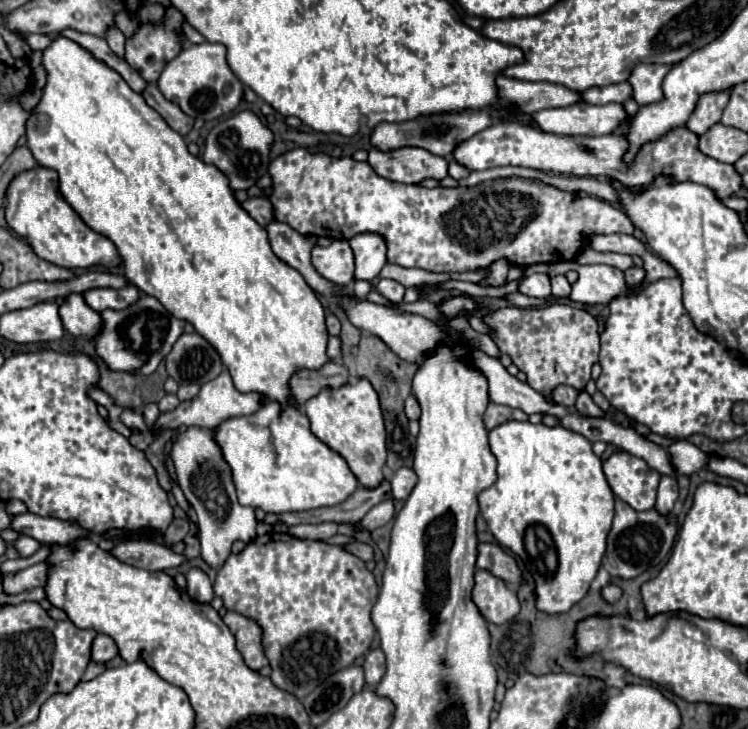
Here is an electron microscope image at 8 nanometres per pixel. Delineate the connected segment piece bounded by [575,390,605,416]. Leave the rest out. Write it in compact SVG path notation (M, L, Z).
M585 390L579 392L577 402L575 402L575 408L577 408L577 412L583 414L583 416L605 416L605 414L597 408L597 404L593 402L593 398L591 398Z

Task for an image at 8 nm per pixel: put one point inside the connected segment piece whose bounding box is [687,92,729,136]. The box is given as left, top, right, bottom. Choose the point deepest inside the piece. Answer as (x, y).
(708, 113)

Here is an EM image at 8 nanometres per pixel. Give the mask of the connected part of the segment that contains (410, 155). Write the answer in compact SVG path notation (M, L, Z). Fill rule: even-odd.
M371 148L367 162L381 178L401 184L419 184L427 178L443 180L447 176L447 160L427 154L427 150L403 148L385 154Z

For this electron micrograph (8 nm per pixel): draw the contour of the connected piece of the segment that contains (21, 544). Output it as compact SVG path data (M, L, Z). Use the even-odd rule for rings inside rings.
M19 536L13 546L15 546L15 550L19 552L21 558L29 558L41 548L41 544L35 542L35 538L31 538L31 536Z

